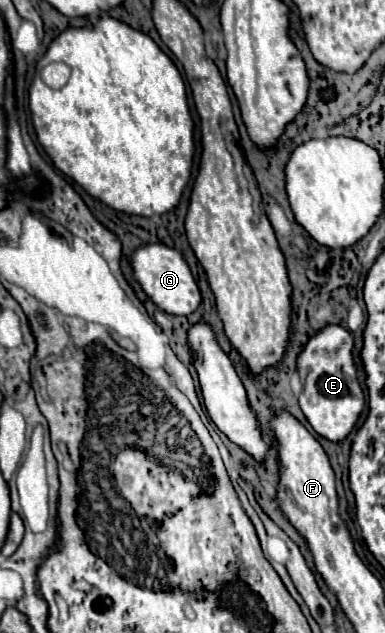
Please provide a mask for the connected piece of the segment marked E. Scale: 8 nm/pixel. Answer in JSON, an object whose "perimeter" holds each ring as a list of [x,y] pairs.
{"perimeter":[[[326,326],[308,340],[306,348],[298,356],[298,372],[304,384],[304,390],[298,398],[300,408],[314,432],[330,442],[342,442],[354,430],[366,404],[352,350],[354,338],[346,328]]]}

